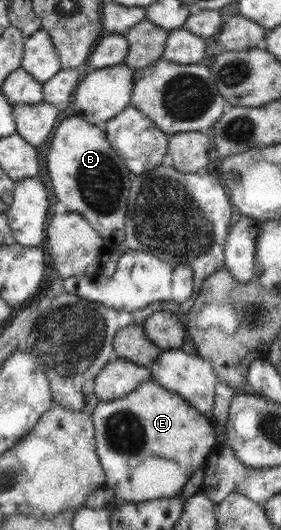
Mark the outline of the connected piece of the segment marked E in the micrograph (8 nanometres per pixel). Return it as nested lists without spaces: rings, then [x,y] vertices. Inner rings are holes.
[[[154,381],[141,382],[137,389],[123,398],[99,401],[92,410],[92,423],[95,429],[96,451],[105,471],[105,486],[111,488],[115,498],[135,503],[156,498],[177,496],[181,486],[135,486],[135,478],[129,472],[127,460],[141,450],[149,450],[159,458],[177,460],[181,472],[187,478],[204,465],[210,452],[217,448],[214,427],[208,418],[193,408],[179,394],[163,388]]]

